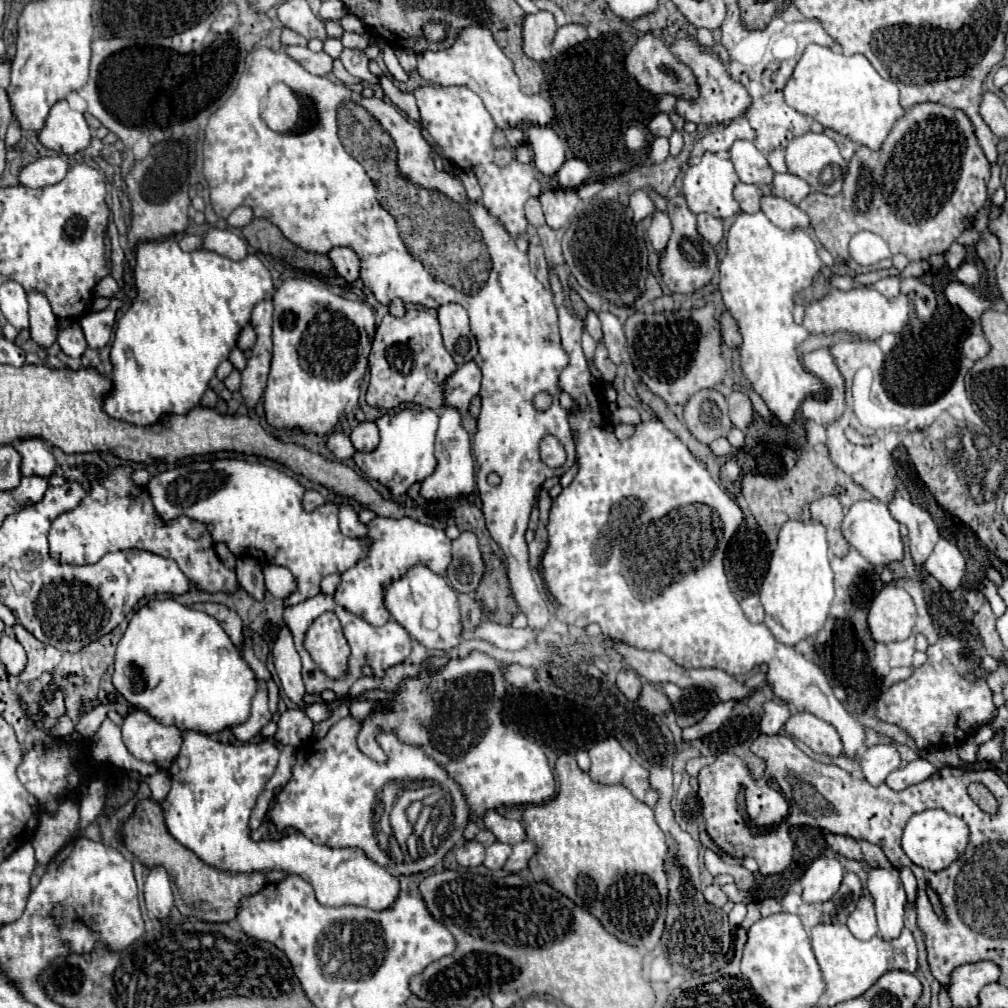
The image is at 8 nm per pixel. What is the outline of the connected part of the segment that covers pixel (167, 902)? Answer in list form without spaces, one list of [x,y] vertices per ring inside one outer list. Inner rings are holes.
[[[162,868],[150,870],[144,884],[144,900],[146,900],[148,916],[152,920],[166,920],[170,910],[174,908],[170,880]]]

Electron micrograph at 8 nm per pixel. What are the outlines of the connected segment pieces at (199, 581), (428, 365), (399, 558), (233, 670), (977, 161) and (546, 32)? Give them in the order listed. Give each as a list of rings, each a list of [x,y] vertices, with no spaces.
[[[96,466],[86,468],[90,492],[78,504],[76,510],[58,516],[48,532],[50,556],[60,564],[96,564],[110,550],[138,548],[172,558],[180,570],[192,580],[198,590],[204,592],[232,592],[238,588],[234,570],[226,568],[216,556],[212,536],[204,524],[188,516],[164,522],[156,514],[150,494],[144,486],[136,486],[132,480],[132,466],[116,466],[110,472],[102,472]]]
[[[408,308],[402,318],[392,314],[380,322],[370,352],[370,384],[366,402],[374,408],[392,410],[400,404],[420,404],[440,410],[444,406],[444,388],[448,376],[456,370],[452,356],[446,352],[440,336],[436,314],[424,308]]]
[[[340,504],[338,520],[340,520],[340,530],[346,536],[360,538],[360,536],[366,536],[366,532],[368,532],[368,538],[372,540],[370,554],[366,558],[362,558],[354,568],[350,568],[342,574],[342,582],[334,594],[334,598],[340,606],[358,614],[368,624],[382,626],[390,620],[390,612],[384,604],[384,586],[390,584],[392,580],[398,580],[400,576],[404,576],[404,572],[408,568],[422,564],[422,566],[430,568],[432,572],[446,576],[446,568],[452,560],[452,554],[450,554],[450,540],[442,528],[426,526],[412,518],[394,520],[394,518],[380,518],[380,516],[376,516],[366,526],[358,520],[358,512],[350,504]]]
[[[166,598],[150,600],[138,612],[134,612],[124,636],[116,646],[112,684],[130,706],[150,714],[164,726],[176,726],[180,732],[194,730],[202,734],[216,734],[248,720],[258,678],[244,660],[242,652],[238,652],[228,634],[212,616],[182,606],[174,598]]]
[[[924,102],[910,108],[906,116],[896,122],[896,126],[888,134],[880,150],[870,150],[864,146],[856,150],[848,166],[842,194],[830,198],[830,196],[812,192],[800,202],[800,208],[810,216],[812,228],[820,244],[832,256],[844,258],[854,272],[864,274],[872,270],[892,268],[892,260],[882,260],[874,266],[856,264],[848,254],[848,242],[856,232],[870,230],[882,236],[888,242],[892,254],[904,254],[908,260],[928,260],[932,254],[944,254],[950,248],[950,244],[966,228],[972,226],[976,212],[988,198],[986,194],[988,180],[990,180],[990,164],[982,148],[978,146],[978,140],[968,116],[956,108]]]
[[[550,12],[530,14],[524,20],[524,52],[542,62],[552,56],[552,40],[558,26]]]

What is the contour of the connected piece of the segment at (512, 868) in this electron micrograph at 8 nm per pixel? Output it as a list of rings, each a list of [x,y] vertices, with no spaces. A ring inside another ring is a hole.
[[[524,840],[524,842],[520,842],[520,844],[514,844],[514,846],[512,846],[512,854],[510,854],[504,870],[510,872],[510,874],[524,870],[524,868],[528,866],[528,860],[530,860],[536,852],[538,852],[538,848],[536,848],[536,844],[532,844],[530,840]]]

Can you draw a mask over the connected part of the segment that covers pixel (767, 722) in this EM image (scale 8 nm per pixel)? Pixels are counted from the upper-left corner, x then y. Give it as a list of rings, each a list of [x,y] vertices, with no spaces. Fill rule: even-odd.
[[[778,700],[764,702],[764,716],[760,720],[762,734],[778,734],[788,718],[790,718],[790,708],[784,702]]]

